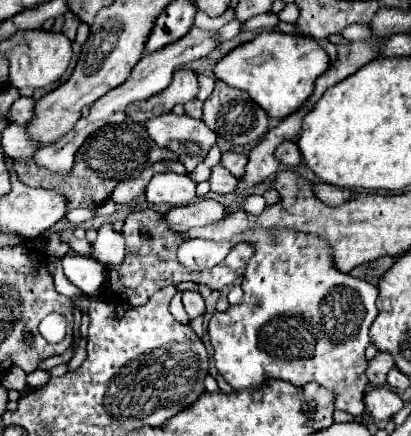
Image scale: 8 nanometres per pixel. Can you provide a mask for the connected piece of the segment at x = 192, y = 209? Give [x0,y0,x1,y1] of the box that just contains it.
[164,199,228,231]

